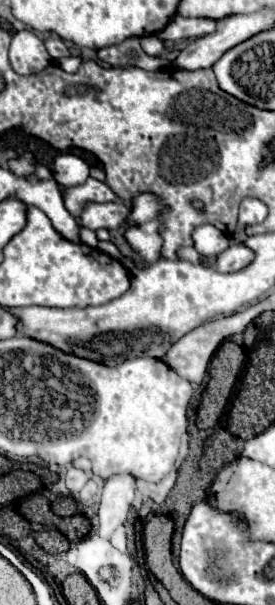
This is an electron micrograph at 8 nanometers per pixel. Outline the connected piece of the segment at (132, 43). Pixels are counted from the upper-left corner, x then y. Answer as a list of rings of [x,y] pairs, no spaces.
[[[137,37],[125,39],[123,43],[113,45],[113,47],[99,49],[97,55],[99,55],[101,61],[105,61],[105,63],[109,63],[113,67],[129,67],[129,65],[135,65],[135,67],[141,67],[145,71],[161,71],[161,69],[167,69],[169,67],[169,61],[165,61],[165,59],[161,59],[161,57],[149,57],[141,49]]]

